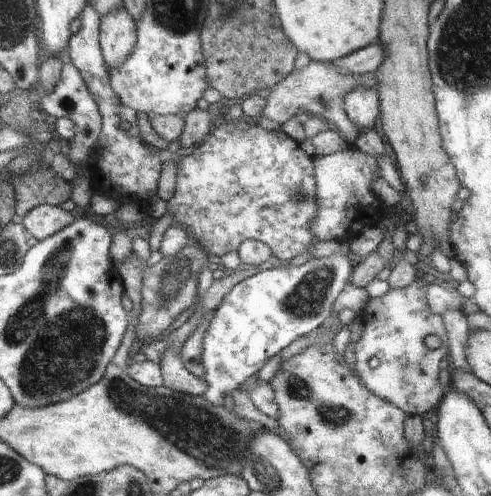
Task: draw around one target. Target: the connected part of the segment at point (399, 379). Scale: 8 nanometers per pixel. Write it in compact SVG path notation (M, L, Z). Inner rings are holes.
M418 274L418 278L406 286L388 290L382 299L369 299L360 315L364 332L356 342L355 373L362 384L374 394L407 416L421 416L440 404L446 389L439 383L440 362L449 355L449 341L442 316L430 312L426 302L426 290L430 278ZM434 335L440 338L442 346L430 350L425 338Z

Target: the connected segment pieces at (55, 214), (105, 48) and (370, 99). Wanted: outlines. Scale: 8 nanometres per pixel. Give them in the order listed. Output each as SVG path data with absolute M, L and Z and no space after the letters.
M42 204L30 210L24 216L22 224L30 237L42 241L64 231L66 227L73 224L76 217L76 213L66 212L60 205Z
M124 5L101 16L101 53L109 70L122 68L137 46L137 26Z
M368 88L353 90L344 98L346 114L360 132L374 128L380 108L377 92Z

